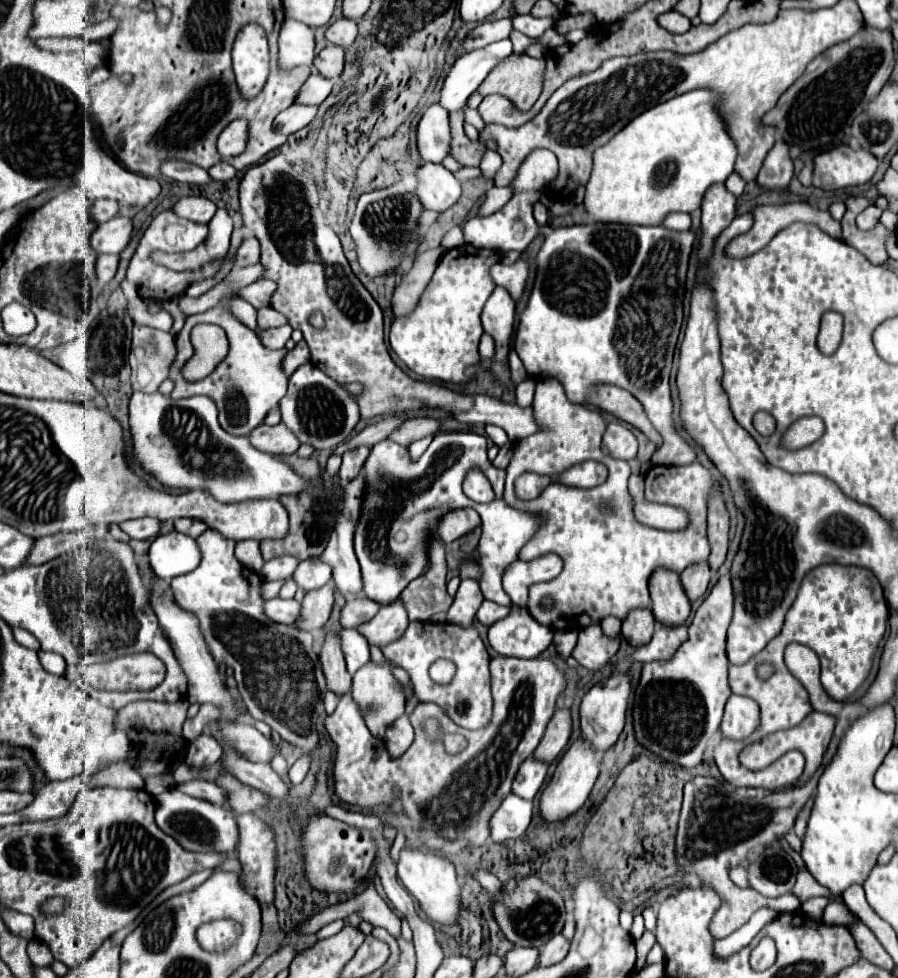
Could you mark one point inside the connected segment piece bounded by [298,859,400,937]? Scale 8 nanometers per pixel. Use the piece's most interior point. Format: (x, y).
(369, 905)

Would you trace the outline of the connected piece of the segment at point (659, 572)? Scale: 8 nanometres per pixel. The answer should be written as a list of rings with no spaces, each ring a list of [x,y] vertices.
[[[666,567],[656,569],[650,577],[652,613],[664,625],[684,625],[690,615],[690,599],[680,583],[680,573]]]

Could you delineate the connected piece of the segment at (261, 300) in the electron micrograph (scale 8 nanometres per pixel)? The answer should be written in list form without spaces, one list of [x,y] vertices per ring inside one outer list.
[[[258,279],[254,281],[252,285],[244,287],[240,291],[242,299],[246,299],[248,303],[252,303],[256,309],[262,309],[266,305],[270,305],[270,297],[274,295],[276,291],[276,283],[274,281],[268,281],[268,279]]]

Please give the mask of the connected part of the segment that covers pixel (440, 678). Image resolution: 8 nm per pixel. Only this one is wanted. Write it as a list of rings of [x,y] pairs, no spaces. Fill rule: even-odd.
[[[438,659],[432,667],[430,667],[430,677],[436,683],[448,683],[454,677],[454,663],[446,661],[446,659]]]

